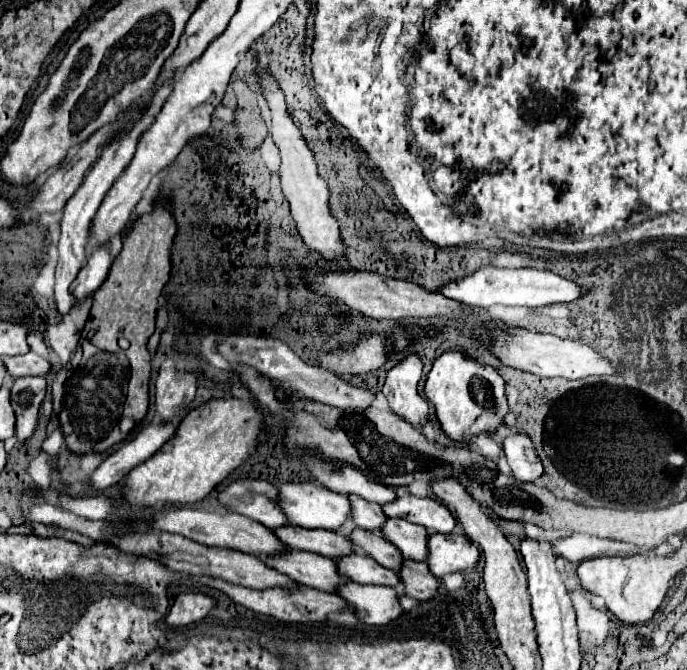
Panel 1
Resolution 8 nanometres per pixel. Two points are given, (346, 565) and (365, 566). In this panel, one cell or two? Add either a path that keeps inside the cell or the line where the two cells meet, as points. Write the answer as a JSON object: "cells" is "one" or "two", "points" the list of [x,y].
{"cells":"one","points":[[356,570]]}

